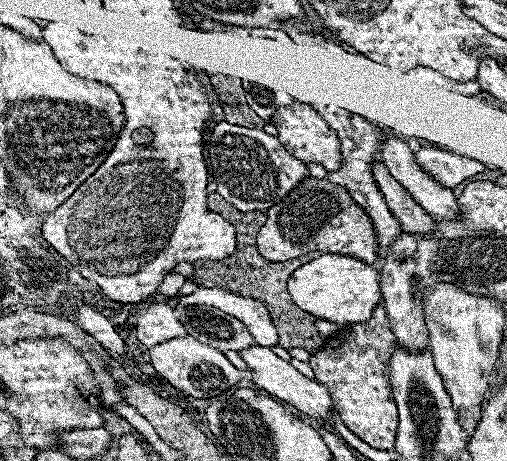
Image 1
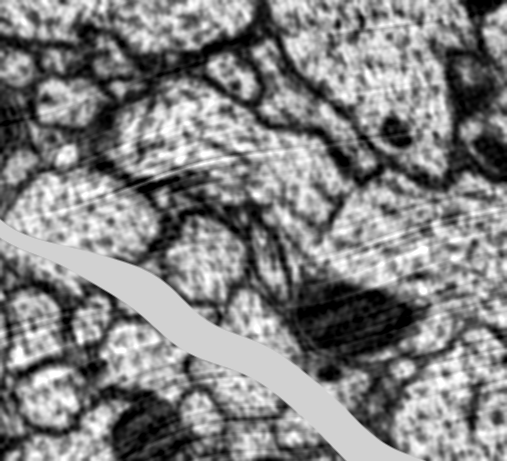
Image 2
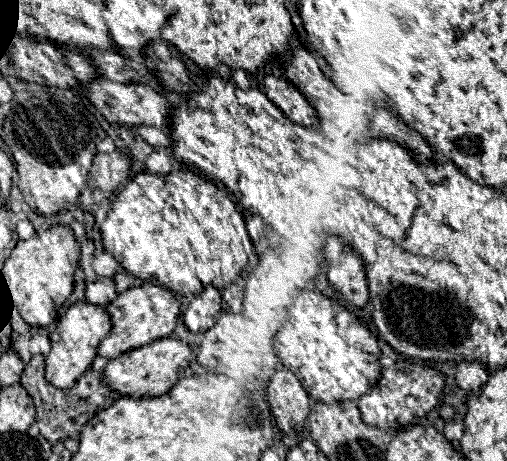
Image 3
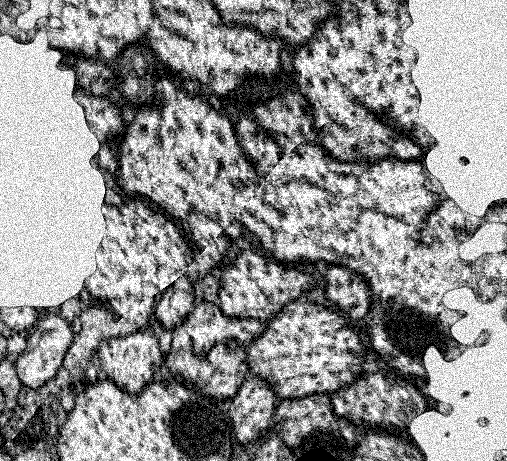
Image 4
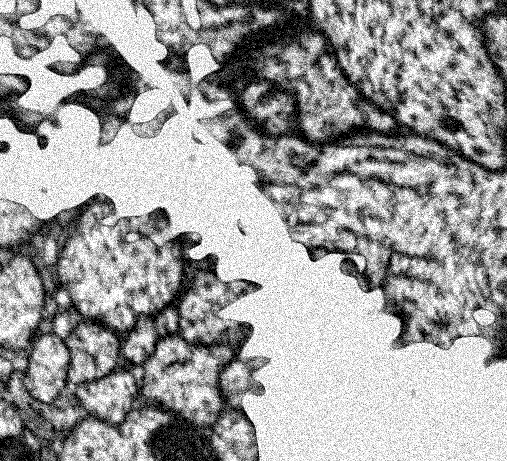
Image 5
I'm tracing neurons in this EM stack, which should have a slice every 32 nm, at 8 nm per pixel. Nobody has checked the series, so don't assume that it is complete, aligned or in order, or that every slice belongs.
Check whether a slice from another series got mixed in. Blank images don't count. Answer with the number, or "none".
1

